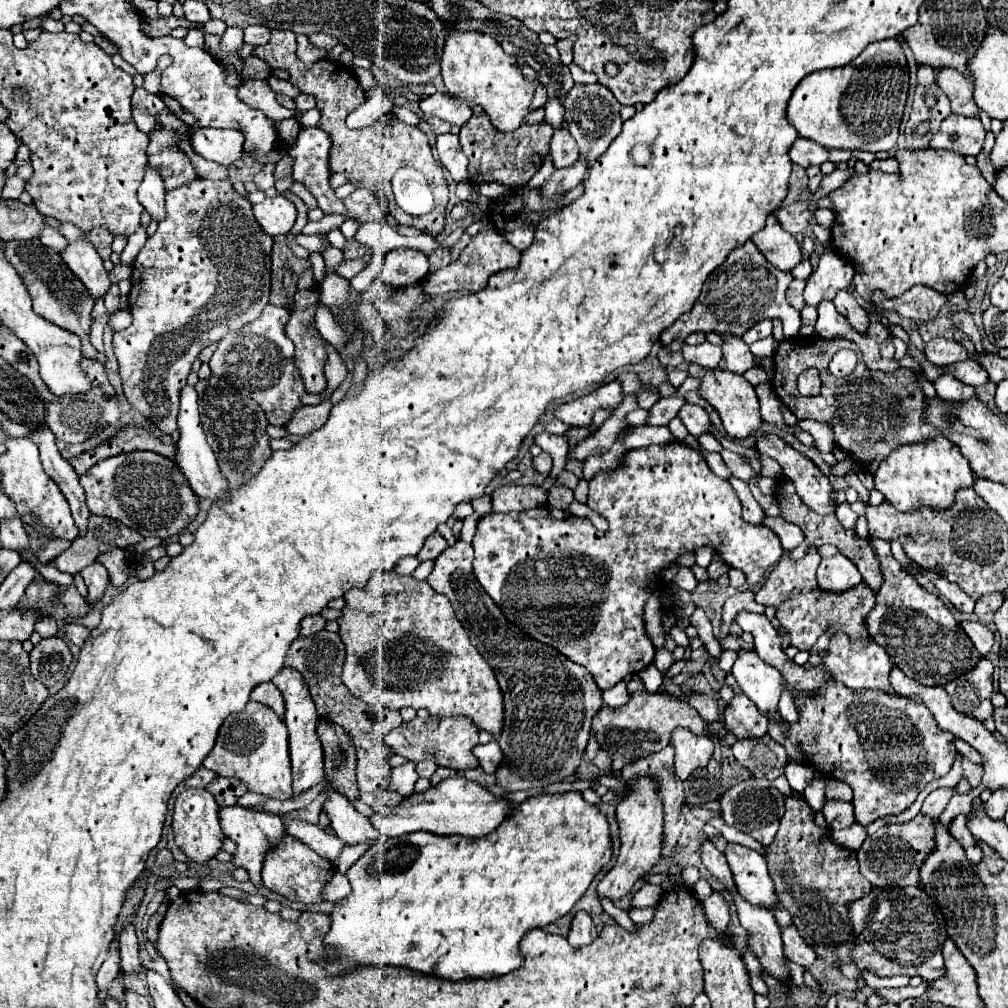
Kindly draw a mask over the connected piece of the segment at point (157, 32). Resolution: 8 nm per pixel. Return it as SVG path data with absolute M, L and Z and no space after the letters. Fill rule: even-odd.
M168 17L168 19L144 19L142 21L142 29L146 35L150 37L162 37L162 35L170 35L172 29L176 27L186 27L186 29L192 29L192 23L186 23L184 19L178 19L178 17Z

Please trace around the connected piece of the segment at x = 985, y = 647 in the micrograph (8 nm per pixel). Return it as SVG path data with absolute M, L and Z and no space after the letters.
M962 621L960 627L964 629L964 633L970 637L970 641L974 643L974 647L982 655L990 653L992 645L994 645L994 633L986 625L980 625L980 623L974 623L974 621Z

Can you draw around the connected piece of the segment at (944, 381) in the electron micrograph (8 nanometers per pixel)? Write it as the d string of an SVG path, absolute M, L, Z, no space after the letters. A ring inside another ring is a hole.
M942 375L934 381L934 387L938 391L938 397L944 401L968 401L976 397L976 389L970 385L962 385L960 381L954 381L954 377Z

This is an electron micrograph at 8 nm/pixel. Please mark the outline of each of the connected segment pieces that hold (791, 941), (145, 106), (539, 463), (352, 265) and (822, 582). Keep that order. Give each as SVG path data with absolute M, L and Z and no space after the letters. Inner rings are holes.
M790 925L782 929L782 941L784 941L784 953L790 961L800 963L802 967L810 967L816 961L814 949L810 949L802 937L798 937L798 931Z
M136 87L132 95L132 119L140 131L150 133L156 129L156 113L160 113L164 107L162 97L148 93L144 87Z
M542 451L538 457L534 457L532 463L534 463L534 469L536 469L538 473L544 473L544 475L550 473L550 469L552 469L552 457L550 457L548 453L544 453L544 451Z
M346 261L346 263L342 263L342 265L340 265L338 273L340 273L342 277L346 277L346 279L352 279L352 277L356 277L356 273L360 273L360 271L364 269L364 267L366 267L364 263L356 263L356 261Z
M834 555L830 559L822 559L816 571L818 587L830 593L842 593L858 583L862 583L862 575L856 565L842 555Z

